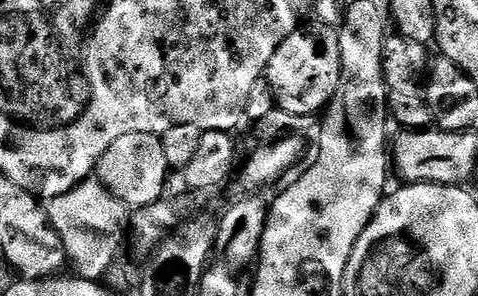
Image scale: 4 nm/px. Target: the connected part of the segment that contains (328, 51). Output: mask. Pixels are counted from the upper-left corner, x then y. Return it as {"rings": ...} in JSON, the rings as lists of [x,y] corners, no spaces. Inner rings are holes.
{"rings":[[[303,23],[284,42],[280,42],[280,50],[272,54],[272,62],[266,68],[264,77],[274,91],[274,103],[279,108],[288,110],[288,114],[304,114],[314,116],[321,113],[336,94],[336,86],[340,82],[340,38],[338,28],[329,28],[326,24]]]}

